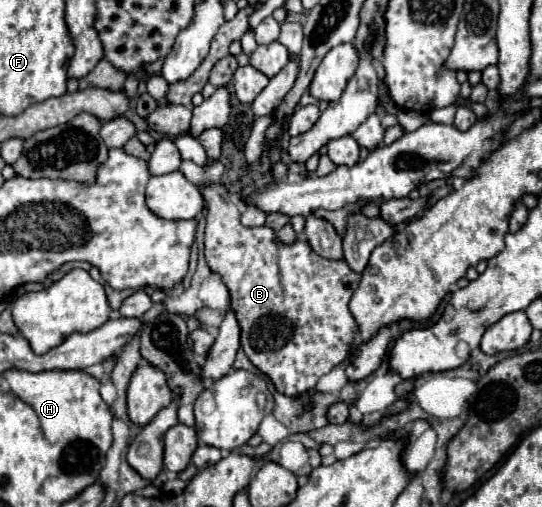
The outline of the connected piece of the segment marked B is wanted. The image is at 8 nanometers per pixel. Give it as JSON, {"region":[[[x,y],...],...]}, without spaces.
{"region":[[[208,183],[198,185],[198,189],[208,209],[206,261],[212,271],[222,275],[222,281],[230,291],[232,309],[236,311],[242,329],[242,349],[246,357],[270,377],[278,393],[296,397],[306,391],[312,391],[318,383],[318,377],[330,373],[336,365],[348,359],[352,343],[356,341],[356,321],[348,309],[348,301],[360,283],[360,275],[354,273],[344,259],[330,261],[318,257],[306,241],[284,245],[276,239],[276,233],[266,225],[254,229],[244,227],[240,223],[238,205],[232,203],[226,185]]]}

